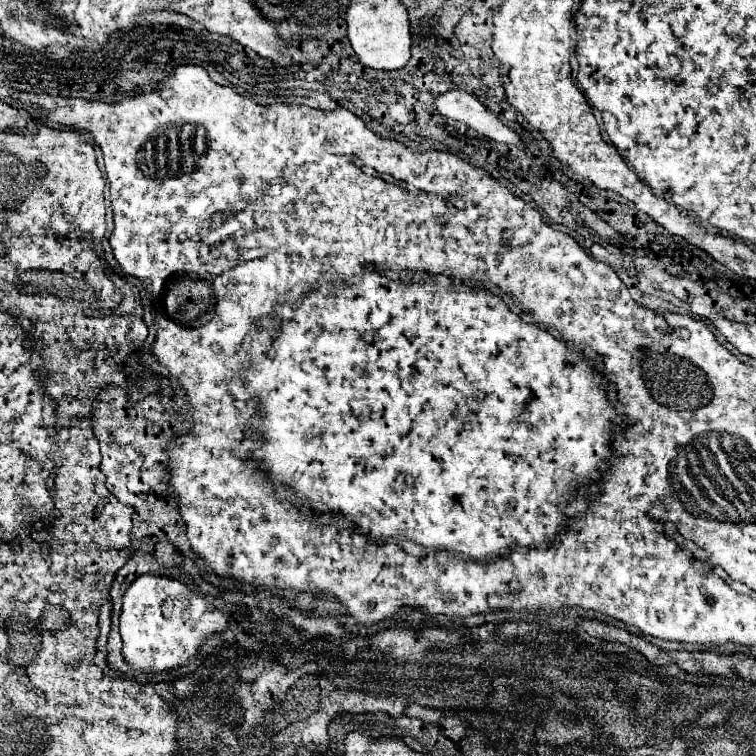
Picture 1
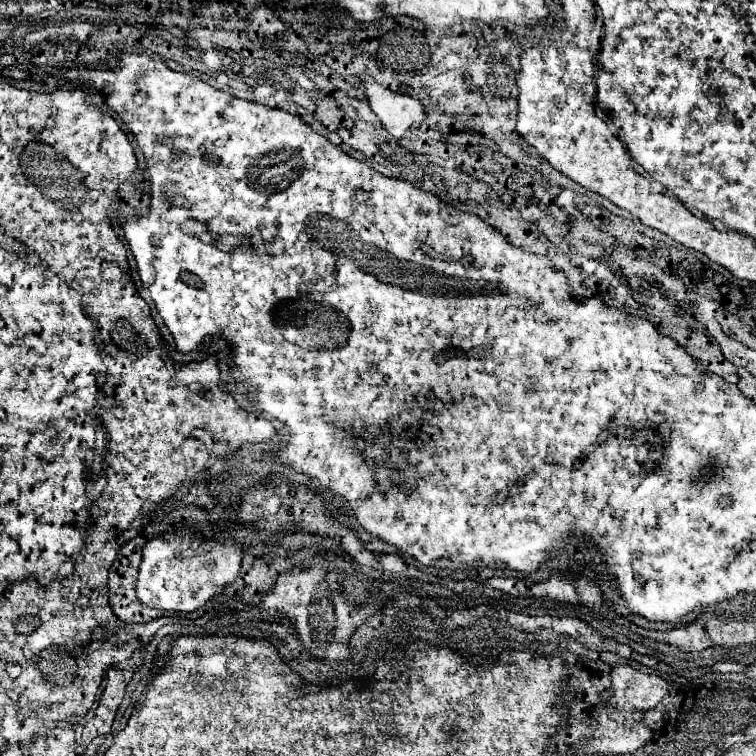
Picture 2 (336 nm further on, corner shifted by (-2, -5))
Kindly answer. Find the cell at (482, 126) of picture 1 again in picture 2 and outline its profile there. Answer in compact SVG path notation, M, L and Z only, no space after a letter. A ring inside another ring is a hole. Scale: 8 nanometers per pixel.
M366 79L364 85L372 111L378 115L384 129L394 139L400 139L404 131L414 125L414 121L422 121L426 117L424 107L418 99L412 99L402 93L392 93L378 85L374 79Z

